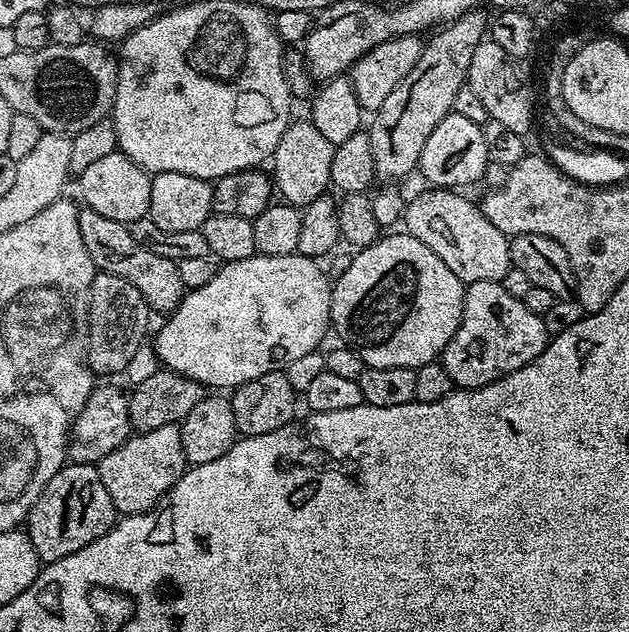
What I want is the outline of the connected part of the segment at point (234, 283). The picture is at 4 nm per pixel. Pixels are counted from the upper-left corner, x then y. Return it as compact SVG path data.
M293 254L291 256L262 256L254 255L245 260L234 260L225 263L223 267L217 271L214 278L210 278L210 282L206 282L206 286L201 288L193 288L185 291L184 299L180 301L175 312L167 317L168 320L156 332L156 356L161 360L165 369L173 372L180 372L183 376L189 376L198 381L199 384L211 386L217 384L220 390L235 390L240 385L250 382L254 378L258 378L262 374L270 374L271 372L279 372L287 369L290 362L294 362L298 358L302 358L302 354L310 354L317 351L321 347L320 339L324 336L324 331L329 331L330 317L332 314L332 286L333 281L328 280L326 273L320 269L321 261L311 256L301 256Z

